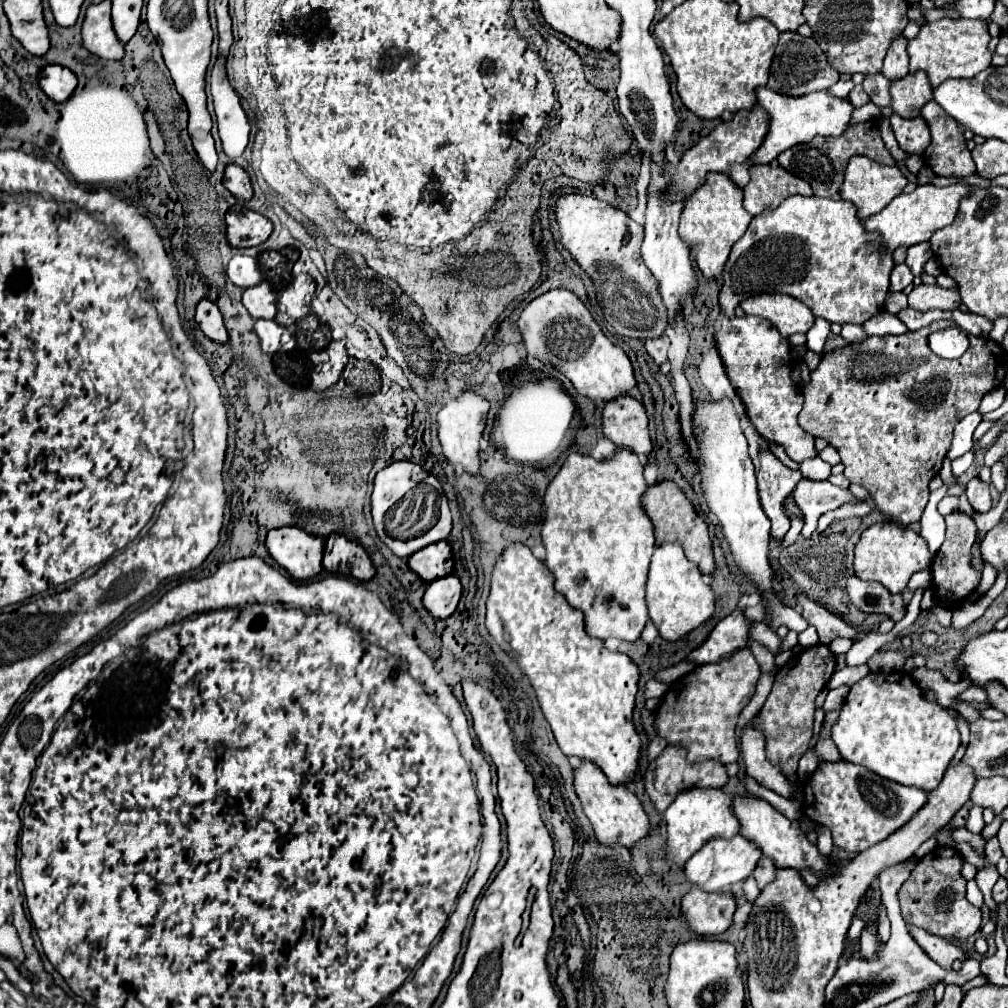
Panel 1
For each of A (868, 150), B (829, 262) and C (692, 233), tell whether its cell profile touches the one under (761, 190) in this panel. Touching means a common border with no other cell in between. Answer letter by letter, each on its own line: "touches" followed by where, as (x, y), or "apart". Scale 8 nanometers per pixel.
A: touches (796, 176)
B: touches (782, 201)
C: touches (743, 206)

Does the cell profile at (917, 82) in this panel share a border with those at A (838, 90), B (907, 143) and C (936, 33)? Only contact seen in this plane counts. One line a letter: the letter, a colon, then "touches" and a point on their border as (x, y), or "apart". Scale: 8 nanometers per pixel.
A: apart
B: touches (904, 117)
C: touches (926, 74)

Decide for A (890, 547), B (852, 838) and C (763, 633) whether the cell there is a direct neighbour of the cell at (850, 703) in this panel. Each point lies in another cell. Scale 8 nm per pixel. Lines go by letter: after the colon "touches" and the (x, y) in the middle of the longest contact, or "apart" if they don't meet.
A: apart
B: touches (884, 777)
C: apart

